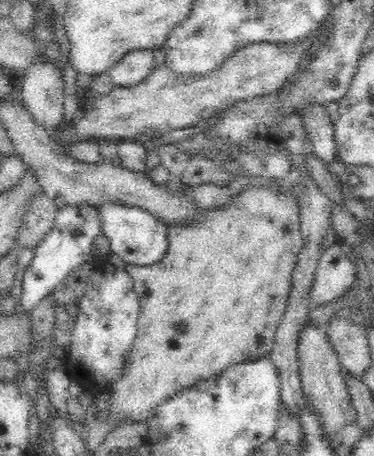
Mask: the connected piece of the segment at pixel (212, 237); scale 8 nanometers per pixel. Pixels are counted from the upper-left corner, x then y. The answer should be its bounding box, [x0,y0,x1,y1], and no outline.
[110,175,304,423]

